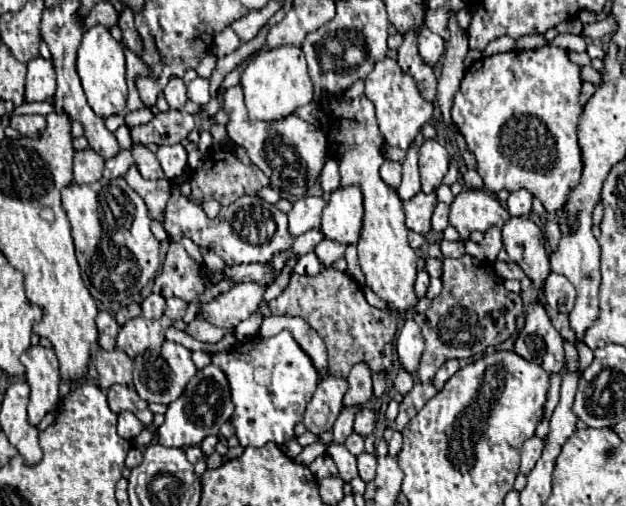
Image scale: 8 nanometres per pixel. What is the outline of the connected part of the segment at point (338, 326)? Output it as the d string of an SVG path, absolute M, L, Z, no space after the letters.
M324 269L318 275L296 275L292 273L290 285L282 291L280 297L268 303L272 315L290 315L302 317L316 329L328 349L328 371L334 377L348 377L350 369L356 363L366 363L374 373L388 375L392 371L394 357L394 337L398 321L370 307L364 299L360 285L342 271Z

